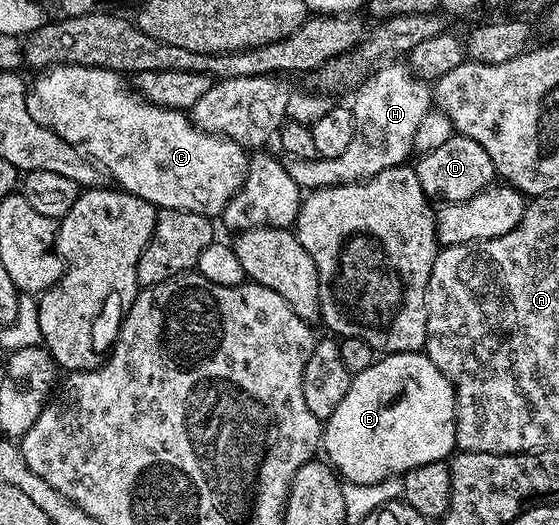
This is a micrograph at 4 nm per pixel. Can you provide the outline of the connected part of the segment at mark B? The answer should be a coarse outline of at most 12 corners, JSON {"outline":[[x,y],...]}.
{"outline":[[427,354],[352,376],[327,462],[377,483],[447,460],[456,389]]}

